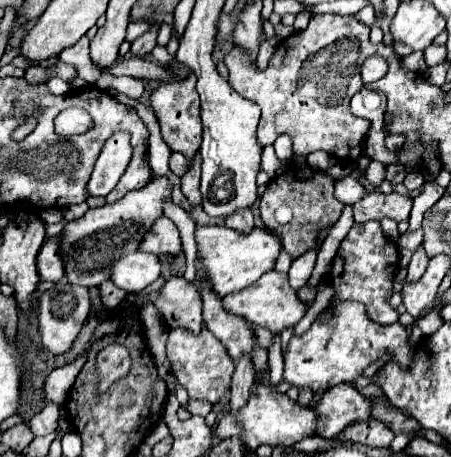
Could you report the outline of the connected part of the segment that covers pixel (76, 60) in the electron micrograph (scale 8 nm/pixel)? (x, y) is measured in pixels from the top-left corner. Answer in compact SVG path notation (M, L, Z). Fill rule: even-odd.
M82 36L74 46L64 48L62 54L60 54L58 58L60 58L62 62L74 66L76 72L78 72L78 76L84 78L84 82L94 84L94 82L98 80L100 72L98 72L98 70L94 68L94 64L90 62L90 56L88 56L88 44L90 44L90 40L88 40L86 36Z

